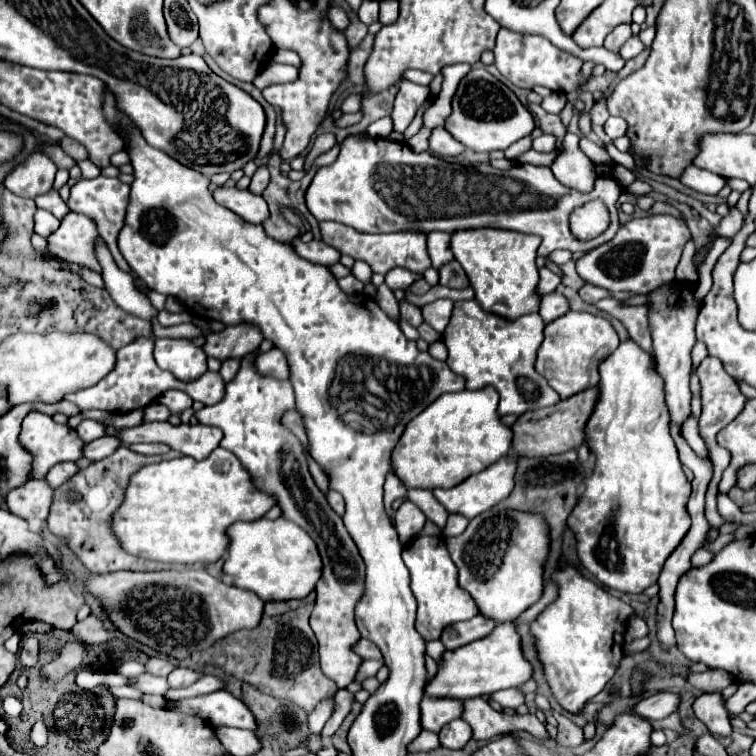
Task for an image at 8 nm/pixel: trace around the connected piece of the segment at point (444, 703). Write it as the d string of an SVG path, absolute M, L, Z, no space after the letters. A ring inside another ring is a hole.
M425 696L421 702L421 722L425 730L439 732L445 724L455 718L461 718L463 702L461 700L431 700Z

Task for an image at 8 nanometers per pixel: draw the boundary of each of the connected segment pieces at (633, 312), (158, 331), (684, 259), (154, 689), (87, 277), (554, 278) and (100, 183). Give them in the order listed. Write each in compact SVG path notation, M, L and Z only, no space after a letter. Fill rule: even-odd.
M607 298L599 300L595 304L599 310L609 312L617 320L621 320L631 336L643 350L647 350L653 356L653 346L651 346L651 332L649 332L649 308L647 306L619 306L619 300Z
M151 320L153 326L153 336L163 336L163 338L197 338L201 336L201 330L193 324L177 324L177 326L161 326L157 320Z
M691 239L685 245L681 259L675 270L675 279L678 282L695 283L698 281L699 276L693 262L694 253L695 243Z
M145 674L139 678L139 688L145 692L145 694L159 694L159 696L167 696L169 692L169 684L167 684L167 678L161 678L161 676L153 676L153 674Z
M56 262L56 263L61 268L65 268L74 273L77 273L78 275L80 275L81 278L83 278L83 280L85 280L90 285L95 286L100 289L104 288L104 282L100 274L97 274L96 272L93 272L92 270L89 270L88 268L79 266L77 264L64 264L63 265L63 262Z
M541 268L541 280L537 286L537 294L545 296L545 294L553 292L559 286L559 282L561 282L561 278L555 272L551 272L549 268Z
M93 178L93 180L81 180L77 186L71 188L71 210L81 212L85 216L91 216L97 222L99 234L105 240L107 248L117 265L125 272L130 272L131 268L120 253L117 238L123 224L125 224L125 214L127 214L127 204L129 204L129 188L123 184L119 178Z

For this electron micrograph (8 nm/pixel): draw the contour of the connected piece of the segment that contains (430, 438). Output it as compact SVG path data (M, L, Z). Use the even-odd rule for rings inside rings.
M493 386L483 390L461 390L443 394L411 424L407 424L397 448L393 450L393 472L407 488L451 488L471 474L489 468L499 458L507 456L513 440L509 426L497 414L499 394Z

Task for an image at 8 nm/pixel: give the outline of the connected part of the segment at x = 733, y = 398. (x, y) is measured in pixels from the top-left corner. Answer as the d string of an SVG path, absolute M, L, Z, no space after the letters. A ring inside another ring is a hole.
M707 356L707 358L699 364L697 376L699 376L699 382L701 382L701 404L703 404L703 410L701 410L701 416L699 416L699 436L705 440L707 456L709 456L709 460L713 462L713 468L715 468L713 478L711 478L711 482L709 482L709 488L707 488L707 494L705 494L705 518L709 520L709 524L711 524L713 528L719 528L725 520L723 520L723 518L719 516L719 512L717 512L717 484L719 484L721 474L723 474L723 470L727 468L731 456L729 456L727 450L723 450L723 448L715 442L715 434L717 434L721 428L725 428L725 426L743 410L747 398L739 392L739 386L735 384L735 380L733 380L731 376L727 376L723 364L719 364L719 360L715 360L715 358L711 358L711 356Z

